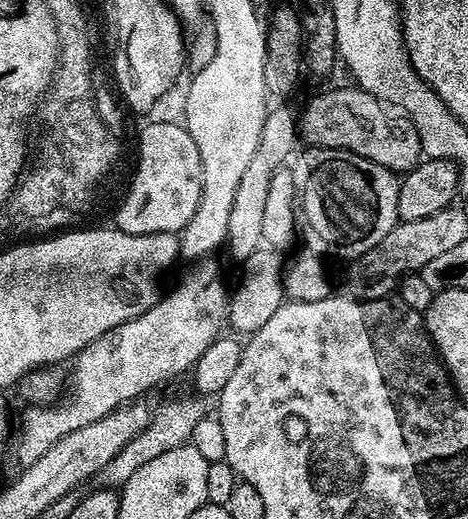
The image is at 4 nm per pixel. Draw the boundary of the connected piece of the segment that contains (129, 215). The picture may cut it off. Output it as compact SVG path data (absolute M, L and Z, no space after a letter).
M180 122L149 123L137 143L137 168L133 184L125 191L112 222L117 230L132 235L159 231L180 233L195 213L201 196L201 158L191 133Z

